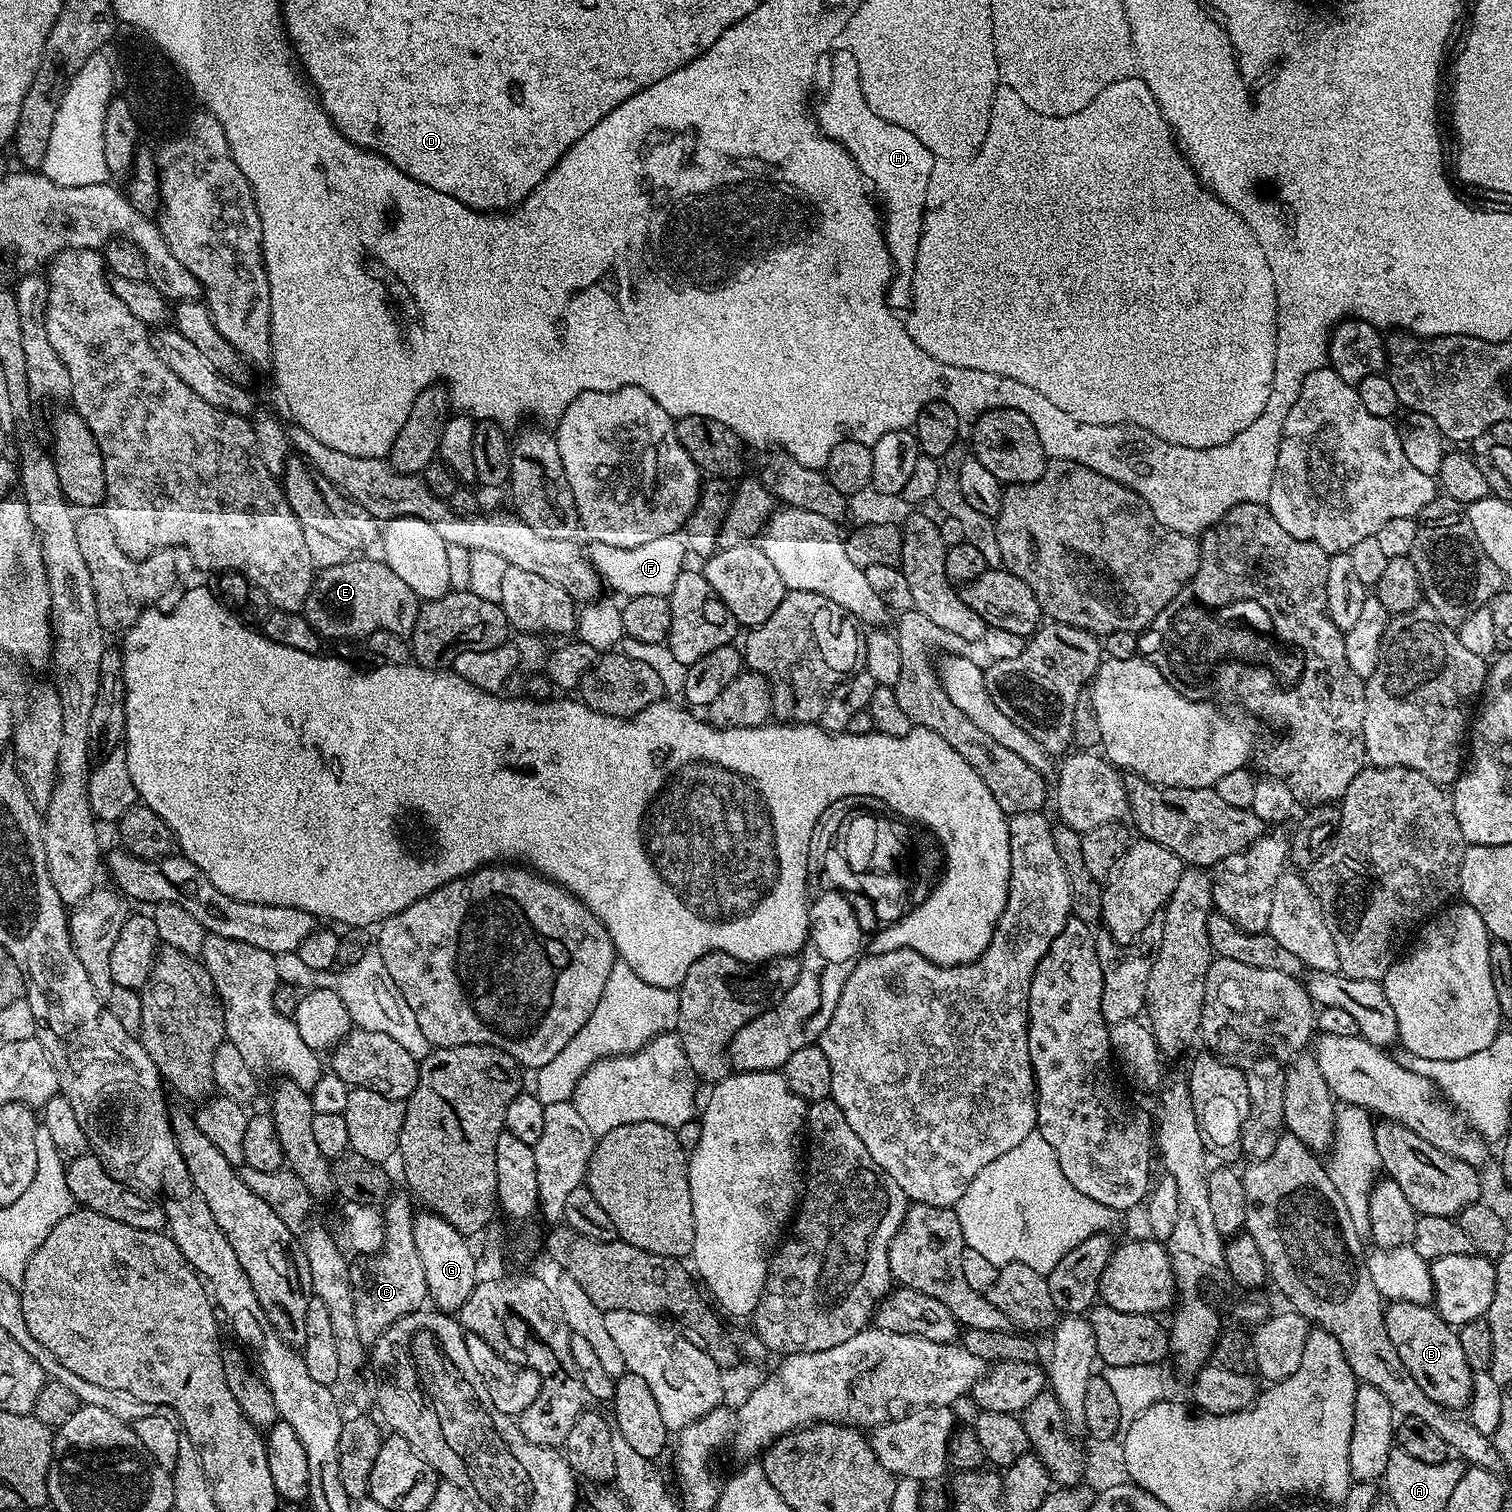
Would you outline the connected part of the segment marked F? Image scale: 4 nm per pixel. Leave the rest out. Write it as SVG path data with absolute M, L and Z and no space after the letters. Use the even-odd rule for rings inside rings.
M679 535L654 538L654 542L646 542L633 548L611 548L605 544L589 543L586 548L588 560L592 563L601 581L608 584L624 598L641 596L642 594L658 594L668 596L674 590L680 573L685 571L684 556L686 544Z

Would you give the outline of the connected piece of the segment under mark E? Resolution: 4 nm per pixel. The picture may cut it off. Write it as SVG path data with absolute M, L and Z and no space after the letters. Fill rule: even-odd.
M344 560L341 564L332 564L315 573L312 589L304 603L302 614L314 626L316 633L325 641L328 640L360 640L363 641L370 634L380 630L390 630L394 634L408 638L414 630L414 622L420 613L421 599L390 570L390 566L383 560Z

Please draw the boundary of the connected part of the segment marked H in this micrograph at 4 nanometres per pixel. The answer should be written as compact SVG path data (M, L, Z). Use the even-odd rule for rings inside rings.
M844 52L844 56L836 56L836 80L832 80L832 92L828 92L828 100L824 104L814 104L814 119L819 131L827 139L835 140L845 153L850 157L855 167L865 171L867 176L876 180L878 186L879 203L884 203L882 208L882 227L884 230L884 241L892 258L892 271L894 273L892 283L888 286L888 298L893 305L907 306L911 311L916 303L910 302L912 292L912 258L916 250L916 234L918 234L918 222L922 220L923 197L926 196L926 188L930 184L928 180L928 168L932 166L932 159L929 159L929 152L921 147L920 143L909 135L909 132L892 122L886 122L873 110L864 106L864 100L860 97L860 89L856 87L856 66L852 63L852 56Z

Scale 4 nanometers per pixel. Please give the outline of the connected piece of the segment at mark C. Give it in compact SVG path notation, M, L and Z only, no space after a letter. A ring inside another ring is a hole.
M393 1195L383 1205L385 1240L380 1250L357 1259L350 1267L354 1318L358 1322L358 1334L366 1342L375 1342L398 1318L421 1311L428 1300L426 1270L422 1270L422 1258L418 1258L414 1247L413 1201L404 1196Z

